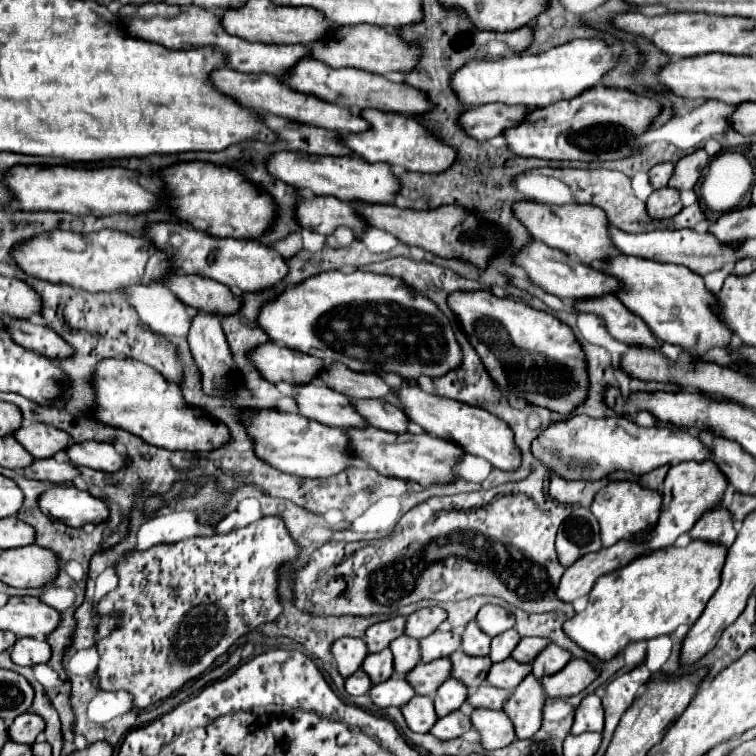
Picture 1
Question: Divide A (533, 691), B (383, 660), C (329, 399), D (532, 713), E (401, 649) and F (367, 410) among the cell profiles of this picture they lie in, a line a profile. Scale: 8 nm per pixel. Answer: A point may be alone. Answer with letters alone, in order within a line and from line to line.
A D
B
C
E
F

